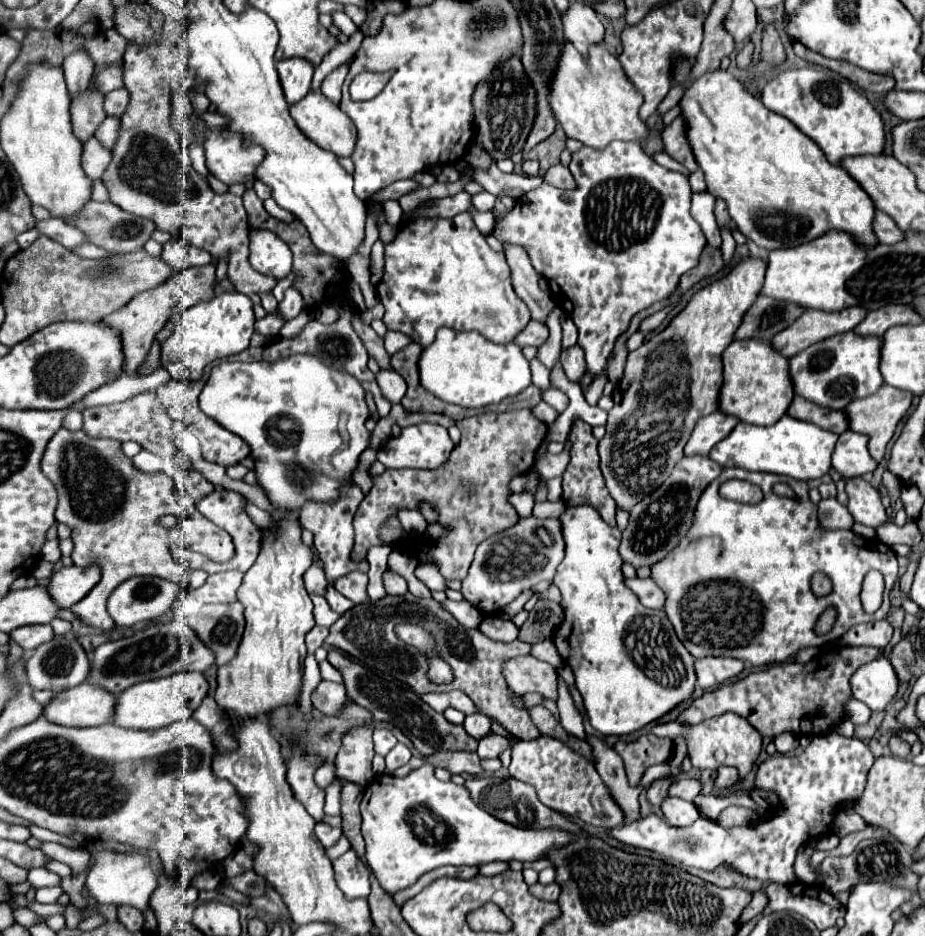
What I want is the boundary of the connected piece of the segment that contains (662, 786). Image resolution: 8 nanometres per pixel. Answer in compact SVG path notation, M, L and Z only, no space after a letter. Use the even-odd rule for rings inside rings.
M655 780L649 790L647 790L647 800L653 804L653 806L659 806L665 798L667 798L667 788L669 788L669 780Z

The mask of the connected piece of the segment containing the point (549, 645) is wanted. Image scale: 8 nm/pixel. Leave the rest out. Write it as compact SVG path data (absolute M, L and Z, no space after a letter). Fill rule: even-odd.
M545 640L545 642L537 642L533 648L533 656L543 660L543 662L549 662L551 666L559 666L563 660L561 656L555 652L555 644L551 640Z

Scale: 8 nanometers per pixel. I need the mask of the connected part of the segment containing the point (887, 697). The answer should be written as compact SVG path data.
M885 656L863 664L851 676L851 692L871 710L883 710L899 690L899 680Z

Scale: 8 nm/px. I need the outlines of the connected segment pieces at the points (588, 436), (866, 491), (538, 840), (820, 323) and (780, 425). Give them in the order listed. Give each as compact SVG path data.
M575 420L571 426L571 432L569 432L569 440L571 440L571 462L563 474L563 502L567 506L589 504L589 506L597 508L597 512L601 514L601 518L605 522L609 522L609 526L615 526L615 502L613 502L609 490L605 490L605 478L599 468L597 438L593 436L591 426L585 424L583 420Z
M851 478L847 480L847 496L849 496L849 512L855 518L855 522L869 526L869 528L879 528L889 520L879 492L865 482L863 478Z
M429 764L419 766L405 778L391 774L377 776L363 790L361 816L361 832L367 844L365 858L389 894L415 884L421 874L445 864L477 866L491 860L533 862L545 858L549 848L571 842L571 834L557 828L539 832L521 830L493 818L473 804L465 786L437 780L435 768Z
M859 306L845 308L837 314L825 314L823 310L805 310L805 314L801 314L801 318L793 322L793 326L773 336L771 346L779 354L791 358L805 350L807 346L815 344L817 340L825 340L829 336L853 330L863 318L865 310Z
M783 416L775 426L751 426L737 424L729 438L723 438L709 454L713 462L723 468L743 468L753 472L783 474L797 480L817 480L831 470L831 454L837 442L837 434L821 430L815 424L799 422Z

